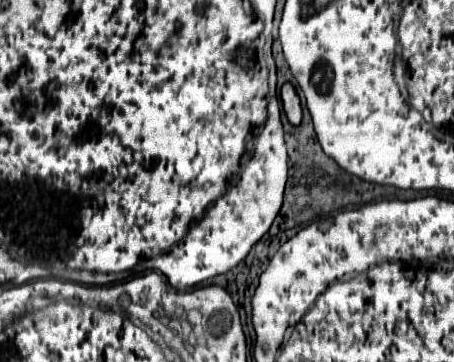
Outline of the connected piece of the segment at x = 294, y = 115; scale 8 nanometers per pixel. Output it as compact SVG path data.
M286 83L280 89L280 97L282 97L282 107L284 107L284 113L286 113L288 121L292 125L300 125L300 121L302 121L302 107L300 107L300 99L298 99L294 87L290 83Z

